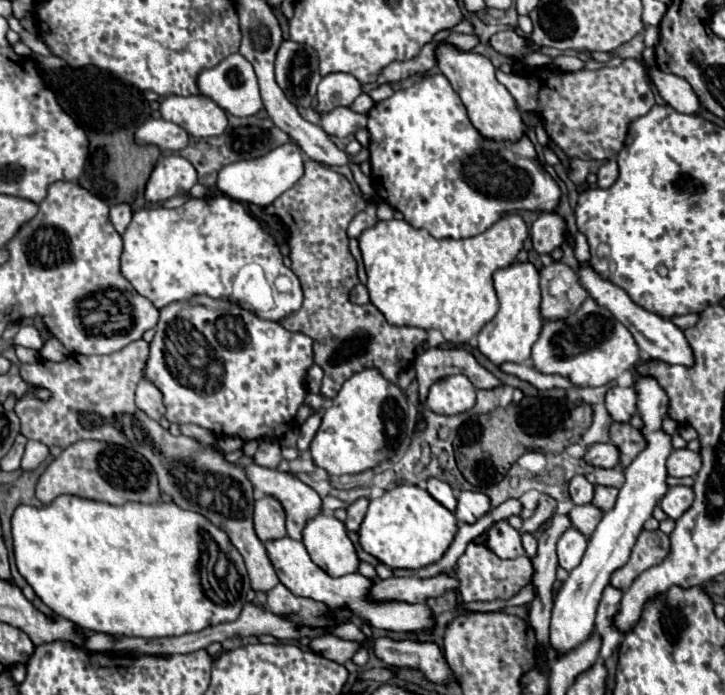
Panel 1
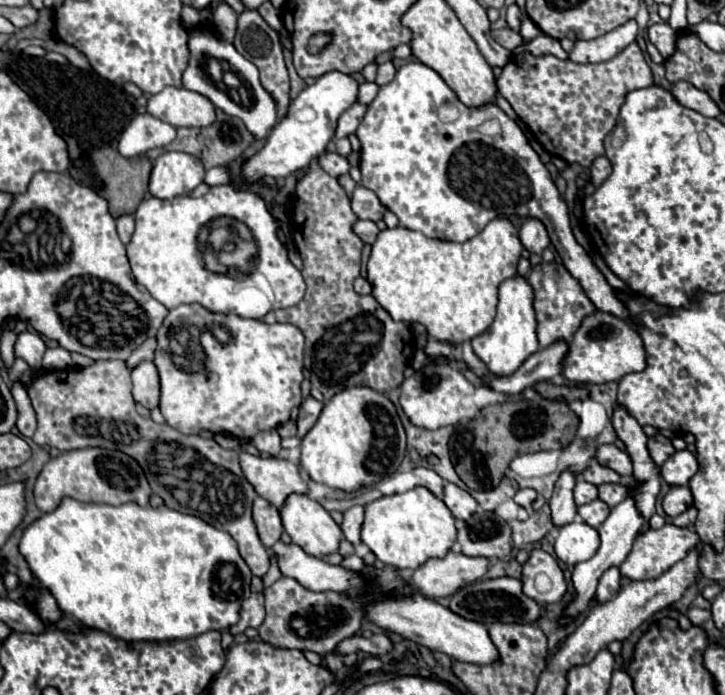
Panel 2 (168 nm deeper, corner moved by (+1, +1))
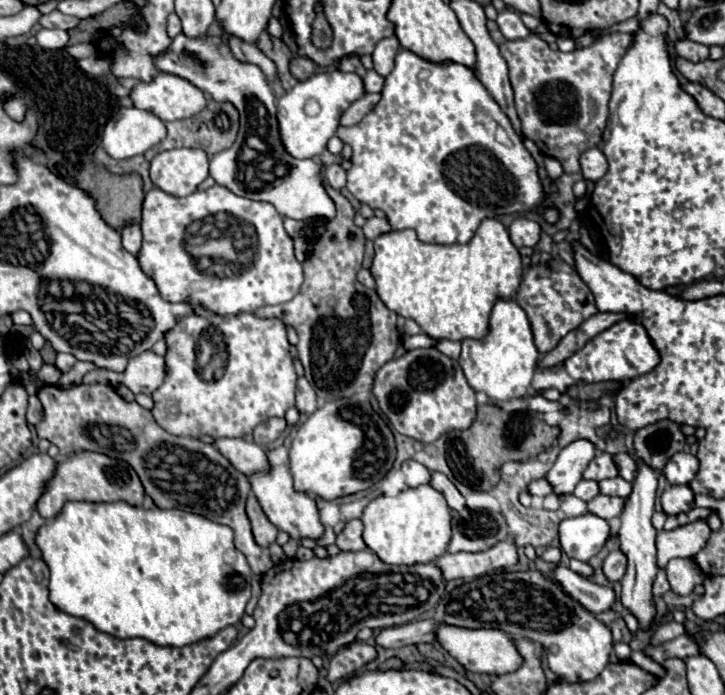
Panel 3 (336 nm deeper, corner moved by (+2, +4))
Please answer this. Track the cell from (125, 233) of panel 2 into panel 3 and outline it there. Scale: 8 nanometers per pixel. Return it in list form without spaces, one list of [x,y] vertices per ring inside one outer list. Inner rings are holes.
[[[132,224],[132,226],[126,226],[122,232],[122,244],[128,252],[132,254],[140,254],[140,246],[142,246],[142,232],[140,232],[140,226]]]

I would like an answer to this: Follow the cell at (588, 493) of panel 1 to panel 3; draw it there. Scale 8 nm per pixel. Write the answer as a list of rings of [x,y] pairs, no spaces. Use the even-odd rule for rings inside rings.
[[[580,480],[580,484],[576,486],[576,490],[574,490],[574,496],[578,496],[578,498],[582,498],[582,500],[586,500],[586,502],[590,502],[594,496],[598,496],[600,494],[600,490],[598,490],[598,482],[594,482],[594,480]]]

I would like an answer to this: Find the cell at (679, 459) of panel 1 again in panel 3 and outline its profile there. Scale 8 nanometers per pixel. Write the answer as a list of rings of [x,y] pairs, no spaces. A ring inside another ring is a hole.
[[[678,452],[664,466],[664,476],[670,484],[690,484],[698,472],[698,458],[690,452]]]

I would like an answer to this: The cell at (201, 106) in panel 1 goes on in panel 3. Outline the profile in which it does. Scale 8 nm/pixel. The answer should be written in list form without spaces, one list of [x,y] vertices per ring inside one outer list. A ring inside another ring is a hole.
[[[158,72],[150,82],[138,82],[130,90],[134,108],[156,114],[162,122],[182,120],[206,108],[204,94],[180,76]]]

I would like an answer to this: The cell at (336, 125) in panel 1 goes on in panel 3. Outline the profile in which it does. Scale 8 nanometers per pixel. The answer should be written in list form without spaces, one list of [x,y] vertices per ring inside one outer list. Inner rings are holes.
[[[366,94],[360,100],[352,102],[350,108],[342,114],[342,120],[340,120],[342,126],[354,126],[354,124],[358,124],[378,104],[378,100],[380,100],[380,94]]]

